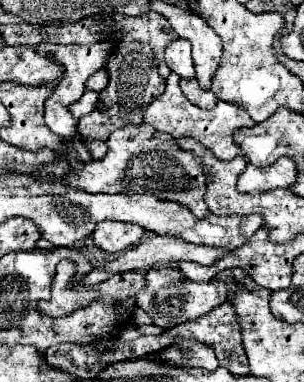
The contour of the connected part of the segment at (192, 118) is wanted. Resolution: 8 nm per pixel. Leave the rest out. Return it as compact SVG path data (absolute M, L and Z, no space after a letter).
M170 73L170 77L166 79L166 91L156 99L152 99L152 103L146 107L144 123L152 125L156 131L172 135L174 139L182 135L194 137L204 147L208 147L218 159L234 159L236 155L242 155L242 149L234 143L234 131L242 127L254 127L256 123L250 119L250 115L246 115L242 107L236 107L234 103L226 103L226 101L218 101L218 105L212 111L200 109L186 99L178 83L180 83L180 77L176 73Z

